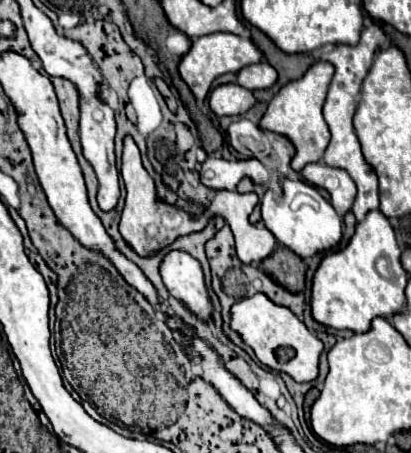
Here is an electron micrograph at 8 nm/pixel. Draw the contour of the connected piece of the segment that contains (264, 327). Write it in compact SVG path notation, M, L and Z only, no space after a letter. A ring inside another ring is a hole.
M265 294L243 298L231 306L231 330L235 330L247 346L253 348L261 364L289 374L295 382L311 382L319 374L319 356L323 342L287 308L275 306Z

